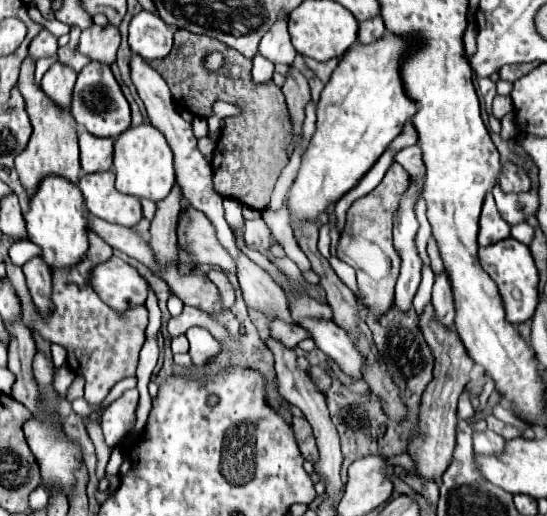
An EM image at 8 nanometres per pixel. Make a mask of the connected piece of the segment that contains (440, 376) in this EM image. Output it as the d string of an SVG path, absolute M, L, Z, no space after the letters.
M431 304L421 314L421 330L423 330L425 342L431 348L431 354L435 356L435 368L433 368L433 380L429 382L429 386L423 394L423 400L421 400L419 434L409 444L409 456L415 462L415 472L413 472L415 476L437 482L453 458L455 430L457 430L457 402L469 382L469 372L473 368L473 360L469 358L457 332L443 330L443 326L439 326L433 320Z

